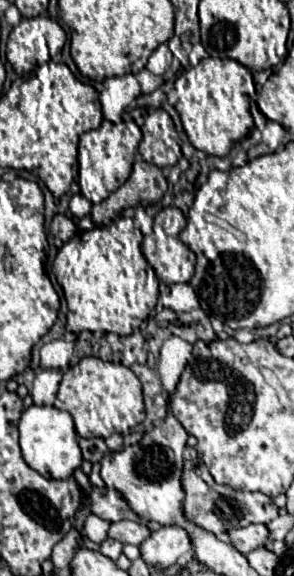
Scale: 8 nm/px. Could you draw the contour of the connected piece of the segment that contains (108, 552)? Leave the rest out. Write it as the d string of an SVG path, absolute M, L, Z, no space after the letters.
M104 540L102 544L100 544L100 552L106 556L106 558L110 558L110 560L118 560L118 556L122 554L122 544L120 542L116 542L116 540Z

